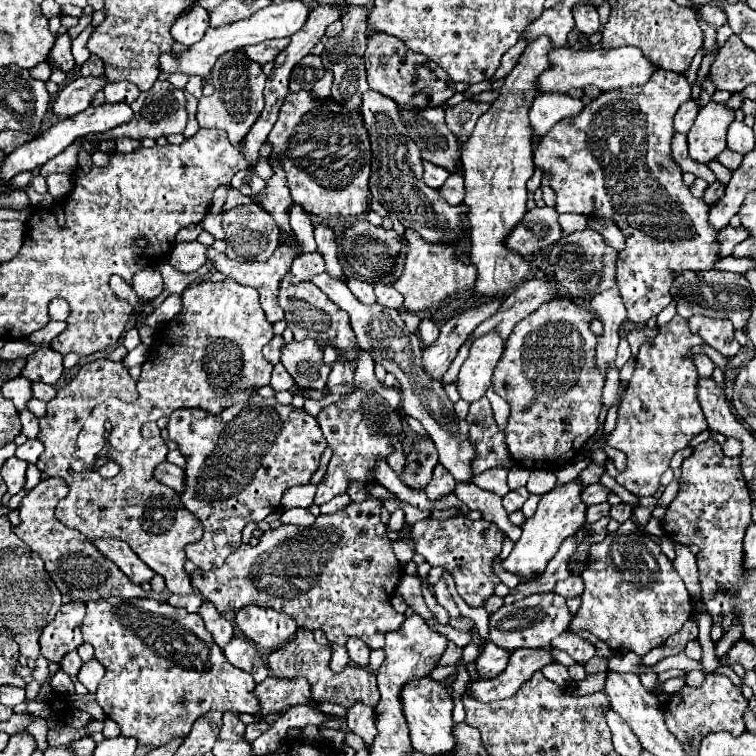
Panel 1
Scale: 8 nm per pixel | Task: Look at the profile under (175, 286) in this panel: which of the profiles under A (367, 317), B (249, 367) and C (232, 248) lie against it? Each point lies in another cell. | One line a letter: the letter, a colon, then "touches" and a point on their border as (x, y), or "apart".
A: apart
B: touches (192, 283)
C: apart

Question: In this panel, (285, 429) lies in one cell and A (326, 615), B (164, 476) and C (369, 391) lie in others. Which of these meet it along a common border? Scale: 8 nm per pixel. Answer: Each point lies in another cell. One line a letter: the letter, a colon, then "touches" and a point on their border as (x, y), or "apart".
A: touches (222, 563)
B: touches (185, 481)
C: touches (321, 431)

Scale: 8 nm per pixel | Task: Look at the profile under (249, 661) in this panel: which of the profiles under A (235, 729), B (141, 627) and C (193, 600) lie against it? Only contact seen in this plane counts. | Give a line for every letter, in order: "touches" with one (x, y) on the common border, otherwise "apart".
A: apart
B: touches (238, 667)
C: apart

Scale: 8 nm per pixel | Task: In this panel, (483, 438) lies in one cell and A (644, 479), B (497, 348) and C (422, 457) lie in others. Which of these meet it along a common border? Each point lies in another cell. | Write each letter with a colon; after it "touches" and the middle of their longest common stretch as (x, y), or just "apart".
A: apart
B: touches (477, 399)
C: apart

